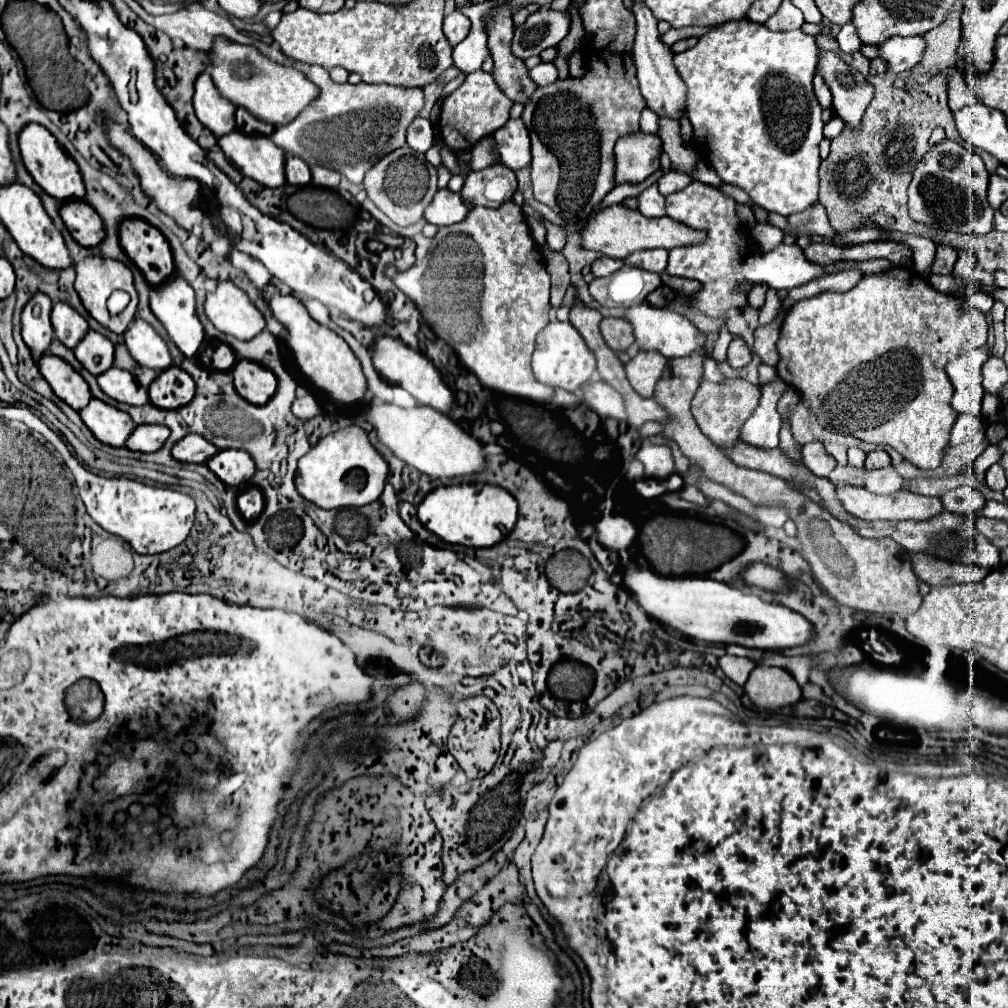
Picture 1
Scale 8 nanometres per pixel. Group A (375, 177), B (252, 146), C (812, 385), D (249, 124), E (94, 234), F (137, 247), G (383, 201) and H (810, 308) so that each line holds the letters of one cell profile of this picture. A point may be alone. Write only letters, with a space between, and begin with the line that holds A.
A G
B
C H
D
E
F

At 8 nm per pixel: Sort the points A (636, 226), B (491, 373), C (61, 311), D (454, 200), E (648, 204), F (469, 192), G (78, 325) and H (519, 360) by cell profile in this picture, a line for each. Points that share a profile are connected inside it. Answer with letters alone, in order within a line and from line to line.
A
B H
C G
D
E
F

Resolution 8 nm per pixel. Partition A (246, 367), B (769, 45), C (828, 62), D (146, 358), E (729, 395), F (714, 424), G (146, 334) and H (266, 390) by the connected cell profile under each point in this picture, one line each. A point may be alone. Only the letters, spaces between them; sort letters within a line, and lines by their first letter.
A H
B
C
D G
E F

